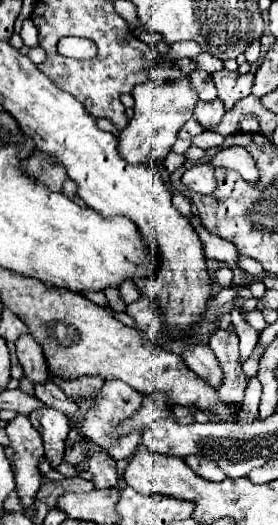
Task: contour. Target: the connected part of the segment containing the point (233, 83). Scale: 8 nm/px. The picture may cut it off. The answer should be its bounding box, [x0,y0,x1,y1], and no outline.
[213,72,253,110]

